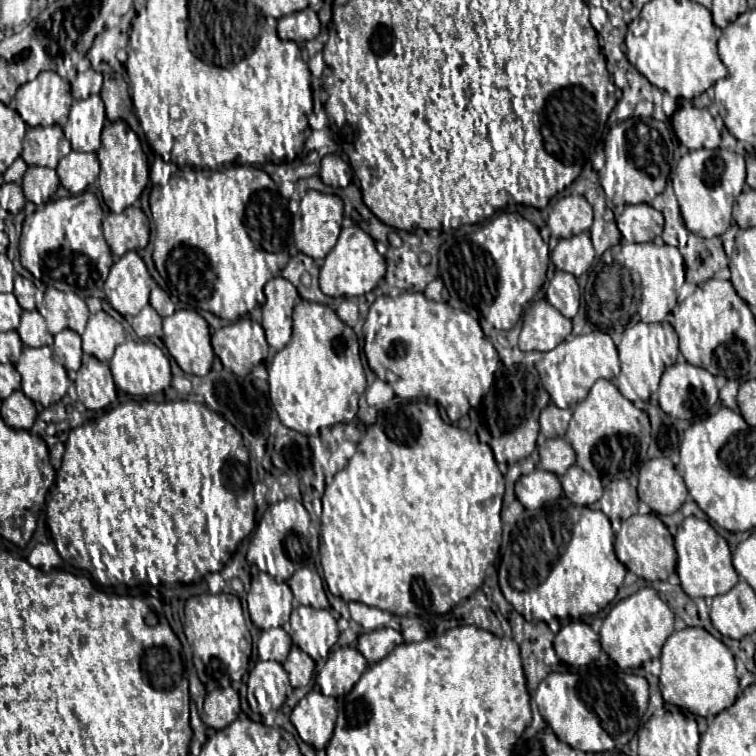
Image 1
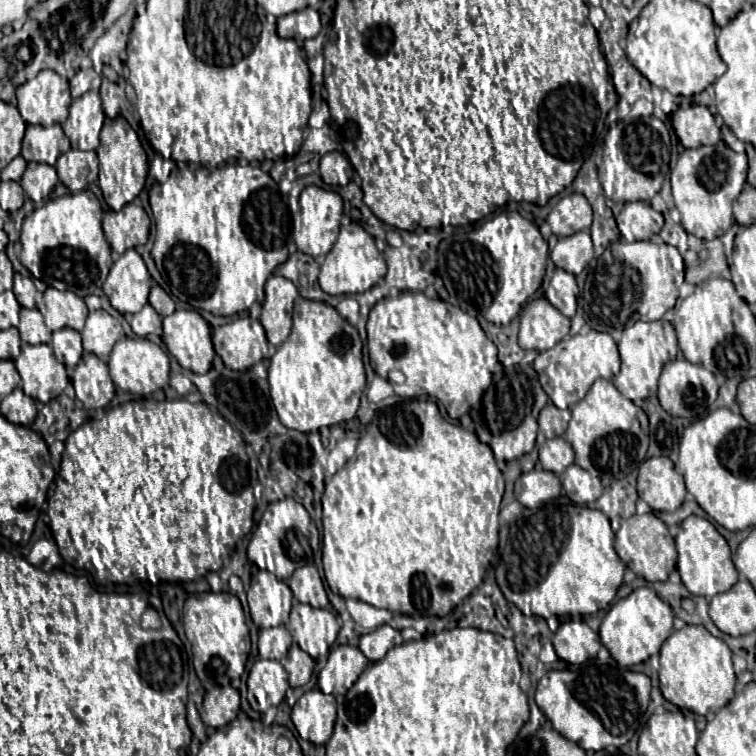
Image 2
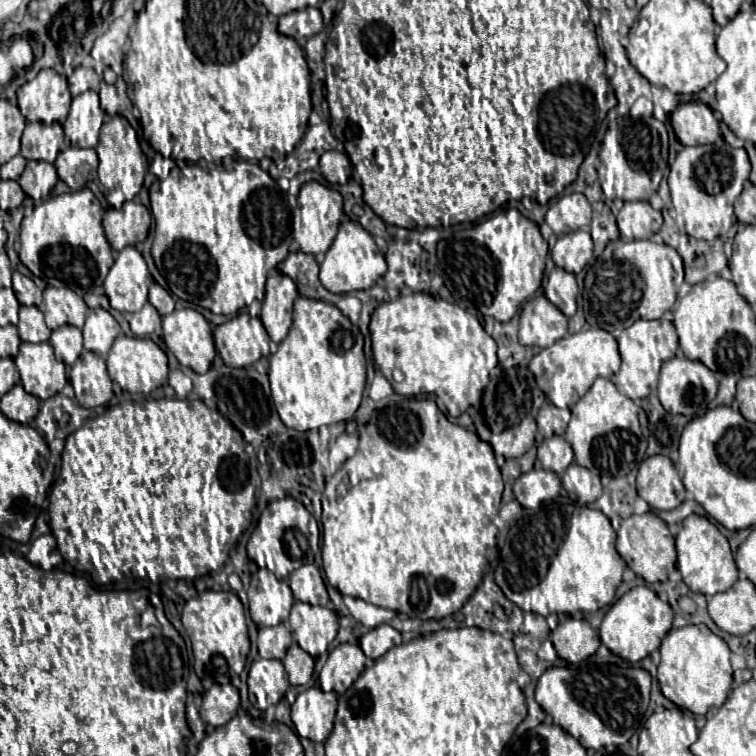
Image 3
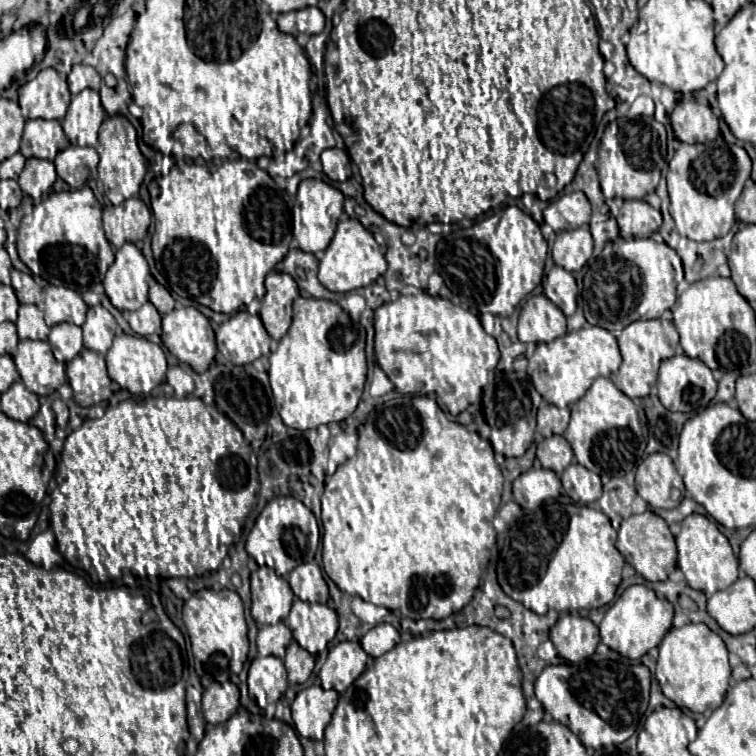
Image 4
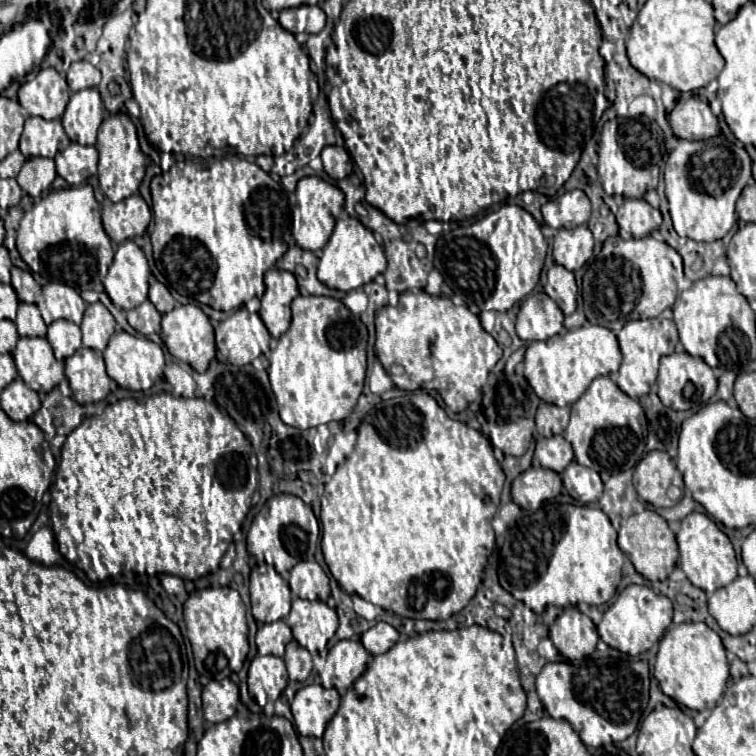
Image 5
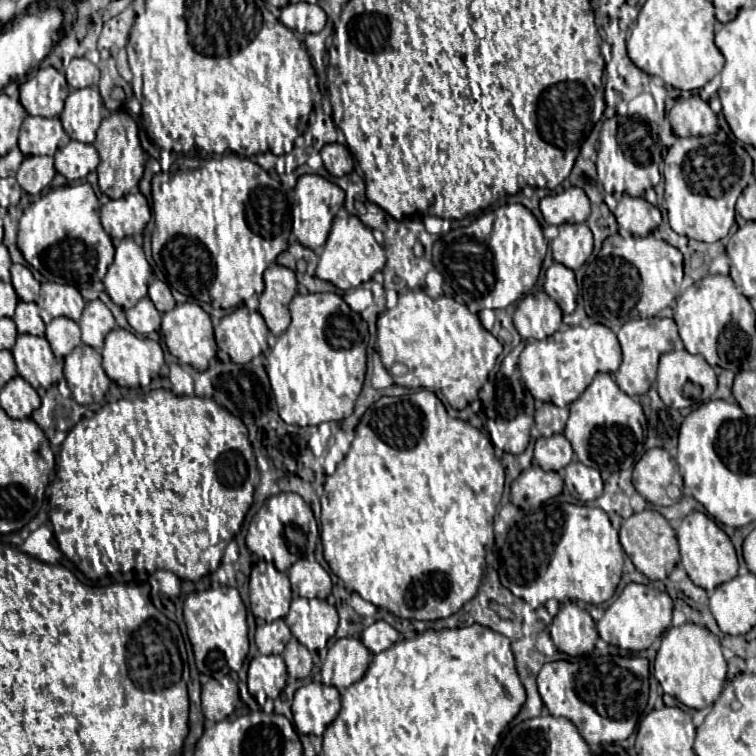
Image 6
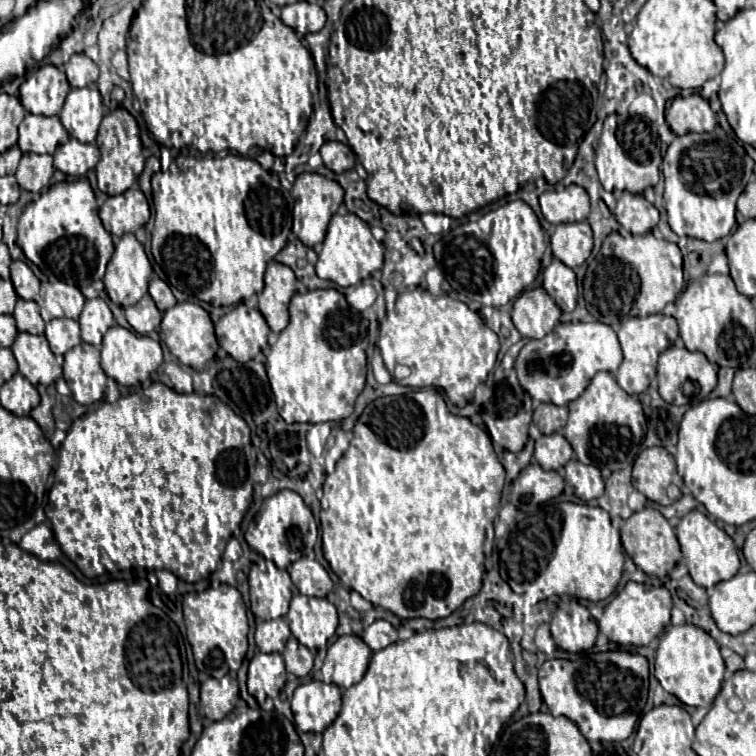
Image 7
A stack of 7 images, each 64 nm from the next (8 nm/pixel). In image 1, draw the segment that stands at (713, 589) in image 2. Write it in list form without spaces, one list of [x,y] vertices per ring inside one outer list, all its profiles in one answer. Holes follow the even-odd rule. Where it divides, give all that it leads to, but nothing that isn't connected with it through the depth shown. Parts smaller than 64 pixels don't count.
[[[688,516],[678,526],[678,532],[674,536],[674,548],[678,554],[676,572],[680,578],[680,586],[690,598],[714,598],[718,594],[728,592],[738,582],[738,574],[732,566],[730,546],[712,528],[710,522],[698,520],[696,516]]]

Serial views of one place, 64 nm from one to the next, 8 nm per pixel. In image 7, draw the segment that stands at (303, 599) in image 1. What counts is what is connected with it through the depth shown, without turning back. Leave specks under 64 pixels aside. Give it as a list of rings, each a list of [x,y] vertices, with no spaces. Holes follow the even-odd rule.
[[[300,558],[296,560],[296,564],[290,564],[288,574],[294,586],[298,588],[298,592],[304,596],[326,598],[328,592],[334,588],[334,582],[324,570],[324,566],[310,558]]]

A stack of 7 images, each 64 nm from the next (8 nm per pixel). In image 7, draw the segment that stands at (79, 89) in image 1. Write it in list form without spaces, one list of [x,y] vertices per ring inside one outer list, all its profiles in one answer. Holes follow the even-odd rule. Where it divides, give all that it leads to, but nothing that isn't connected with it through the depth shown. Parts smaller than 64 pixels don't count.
[[[74,54],[64,66],[64,72],[72,88],[84,88],[98,80],[98,66],[84,54]]]

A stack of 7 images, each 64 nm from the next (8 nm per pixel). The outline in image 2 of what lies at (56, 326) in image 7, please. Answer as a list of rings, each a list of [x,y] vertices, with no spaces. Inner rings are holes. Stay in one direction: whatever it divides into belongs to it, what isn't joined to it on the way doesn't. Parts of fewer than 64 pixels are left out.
[[[62,328],[52,338],[52,350],[60,362],[66,364],[66,368],[76,368],[76,364],[82,358],[82,340],[80,334],[72,328]]]

